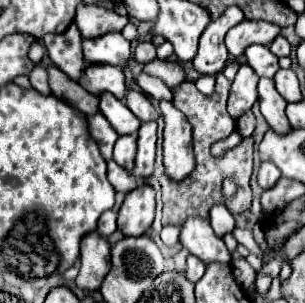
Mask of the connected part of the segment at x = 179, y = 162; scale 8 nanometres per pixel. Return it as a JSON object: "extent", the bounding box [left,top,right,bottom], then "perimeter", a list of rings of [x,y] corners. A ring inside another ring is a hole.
{"extent":[160,102,194,182],"perimeter":[[[160,102],[160,112],[164,116],[164,166],[166,176],[180,182],[194,168],[192,152],[192,130],[186,116],[174,108],[172,102]]]}

